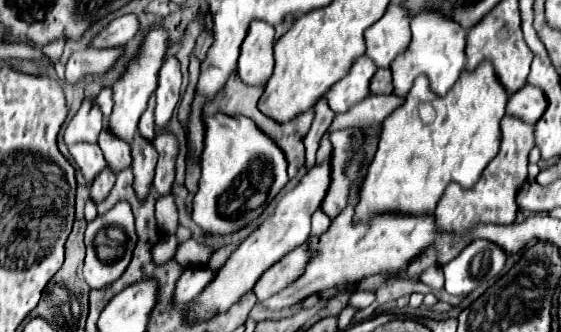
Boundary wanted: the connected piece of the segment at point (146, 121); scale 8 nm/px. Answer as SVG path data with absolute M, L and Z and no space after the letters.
M154 95L150 97L150 101L148 101L148 107L146 107L146 111L142 113L142 117L140 117L140 125L138 125L138 131L140 131L140 135L144 137L144 139L148 139L148 141L152 141L152 137L154 137Z

